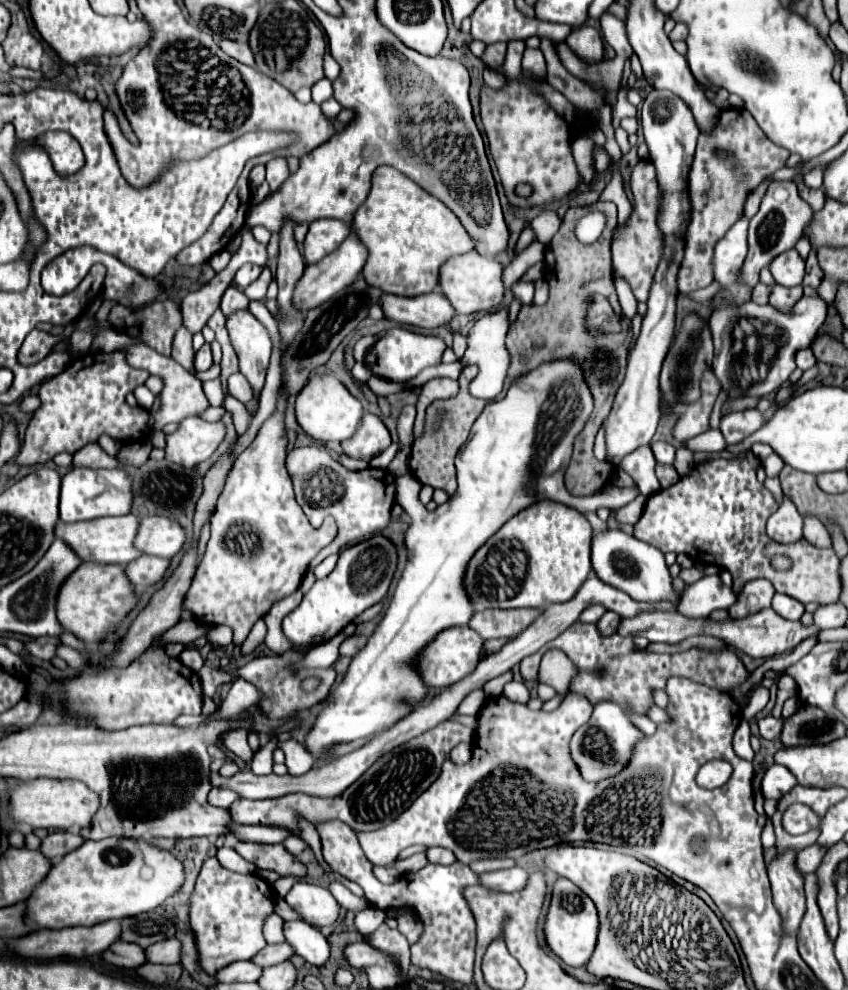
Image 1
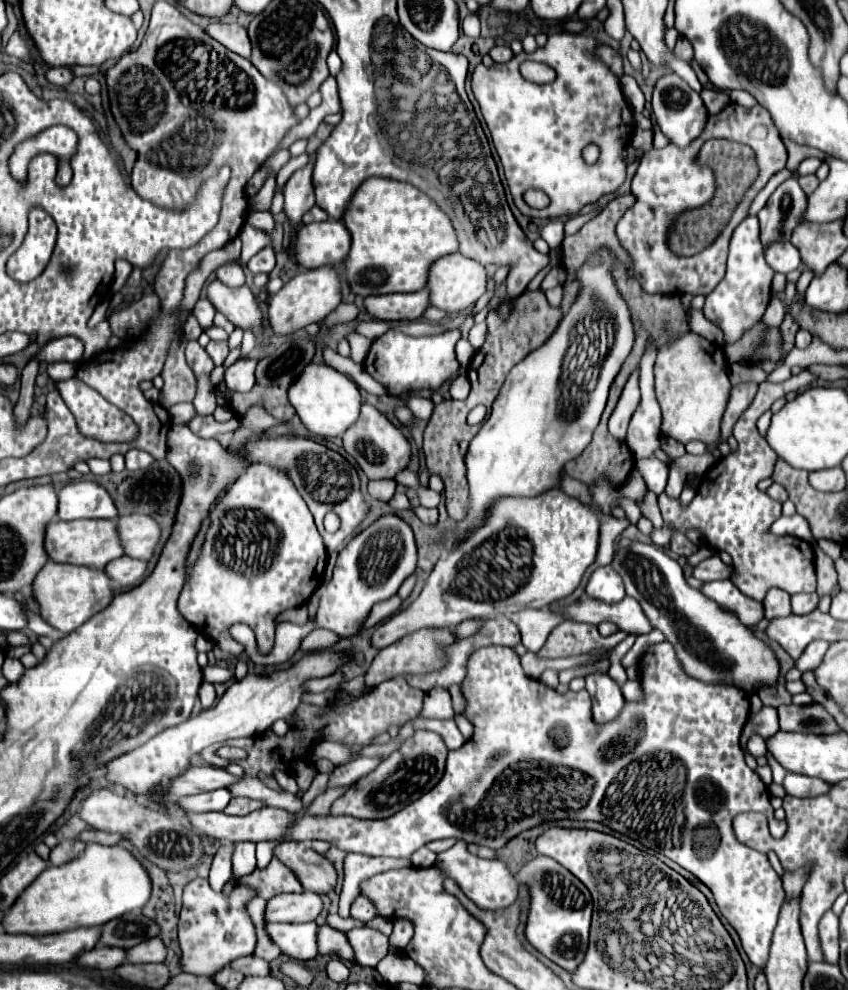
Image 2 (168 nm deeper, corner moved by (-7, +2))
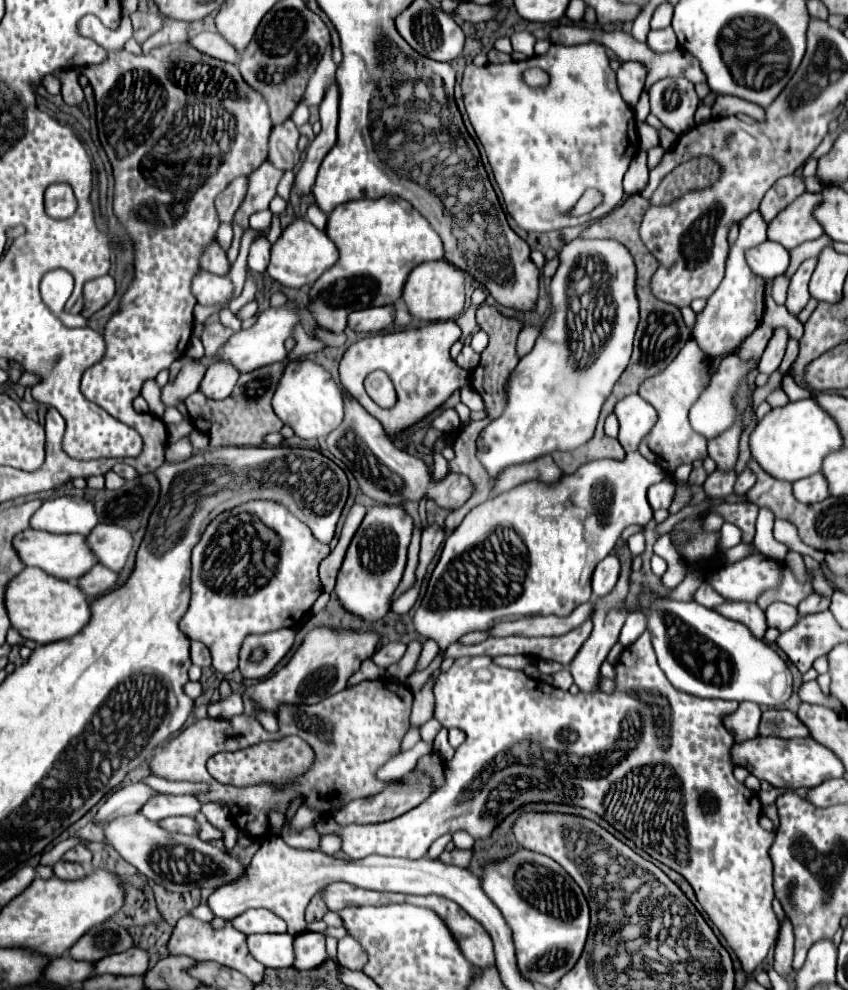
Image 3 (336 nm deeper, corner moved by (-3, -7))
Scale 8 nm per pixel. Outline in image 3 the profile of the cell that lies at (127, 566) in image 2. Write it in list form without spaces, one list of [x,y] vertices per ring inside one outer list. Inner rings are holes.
[[[97,564],[97,568],[91,568],[81,580],[81,588],[85,588],[85,594],[89,596],[89,600],[97,598],[97,596],[103,596],[111,590],[117,588],[117,580],[119,580],[119,574],[109,570],[107,566],[103,564]]]

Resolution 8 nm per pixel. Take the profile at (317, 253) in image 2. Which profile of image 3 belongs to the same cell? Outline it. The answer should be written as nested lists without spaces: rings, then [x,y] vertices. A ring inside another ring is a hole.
[[[295,220],[291,222],[279,240],[271,248],[271,262],[269,262],[269,276],[287,288],[301,288],[305,284],[313,284],[325,270],[329,270],[339,260],[339,250],[333,244],[333,240],[313,228],[307,220]]]

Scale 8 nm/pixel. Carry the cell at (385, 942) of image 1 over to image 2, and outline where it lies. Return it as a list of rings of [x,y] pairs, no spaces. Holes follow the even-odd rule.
[[[369,927],[351,929],[347,933],[347,939],[353,947],[355,961],[359,965],[377,967],[377,963],[389,953],[389,939],[377,929],[369,929]]]

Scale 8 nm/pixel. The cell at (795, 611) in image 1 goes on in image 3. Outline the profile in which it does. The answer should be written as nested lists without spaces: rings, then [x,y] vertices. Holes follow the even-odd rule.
[[[813,592],[813,596],[807,596],[807,598],[797,606],[797,610],[799,610],[801,616],[815,614],[815,612],[821,612],[821,610],[827,610],[827,608],[829,608],[829,600],[817,596],[815,592]]]

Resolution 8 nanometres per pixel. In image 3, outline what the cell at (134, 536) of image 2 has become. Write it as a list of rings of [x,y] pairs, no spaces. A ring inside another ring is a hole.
[[[97,524],[87,538],[91,544],[89,548],[97,552],[101,564],[115,572],[123,570],[133,548],[133,536],[129,530],[115,524]]]

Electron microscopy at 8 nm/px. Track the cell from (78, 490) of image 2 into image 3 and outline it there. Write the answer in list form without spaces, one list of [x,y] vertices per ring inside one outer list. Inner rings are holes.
[[[61,496],[45,500],[43,506],[33,514],[31,528],[47,530],[53,534],[91,534],[99,524],[93,502],[81,496]]]

